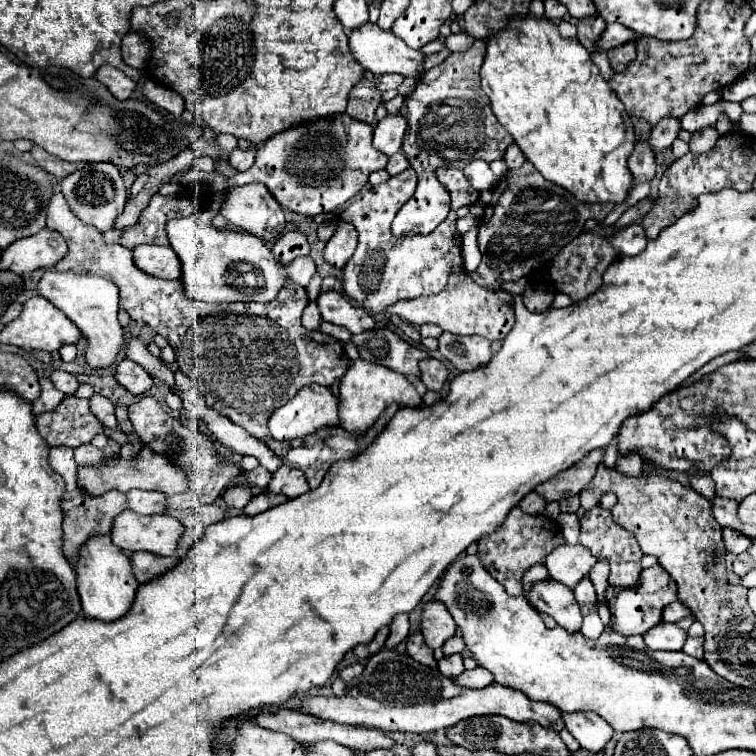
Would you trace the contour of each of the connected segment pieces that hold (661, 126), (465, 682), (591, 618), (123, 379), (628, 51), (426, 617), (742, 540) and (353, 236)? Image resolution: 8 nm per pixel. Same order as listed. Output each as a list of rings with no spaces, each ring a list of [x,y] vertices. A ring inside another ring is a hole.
[[[661,119],[661,123],[657,123],[651,131],[651,137],[649,137],[651,149],[655,153],[665,151],[677,139],[679,131],[681,131],[681,119]]]
[[[475,667],[473,671],[465,671],[461,677],[457,677],[455,683],[463,685],[463,687],[471,687],[471,689],[483,689],[489,683],[493,683],[493,675],[489,671],[485,671],[483,667]]]
[[[591,611],[583,617],[580,631],[587,639],[599,639],[599,635],[603,633],[603,621],[601,617],[597,615],[597,611]]]
[[[123,359],[119,365],[117,365],[117,381],[121,387],[125,387],[129,393],[133,395],[141,395],[141,393],[147,393],[153,385],[153,379],[151,375],[137,363],[133,363],[131,359]]]
[[[629,41],[629,43],[621,45],[621,47],[609,49],[607,55],[609,55],[609,61],[611,61],[613,71],[615,71],[615,73],[621,73],[621,71],[625,71],[625,67],[635,59],[635,43]]]
[[[429,601],[423,607],[421,615],[421,633],[425,637],[425,643],[431,649],[443,647],[447,639],[451,639],[457,631],[457,625],[453,623],[453,617],[449,615],[447,607],[441,605],[439,601]]]
[[[723,529],[723,543],[725,543],[727,553],[739,555],[739,553],[743,553],[751,545],[751,539],[745,537],[743,533],[735,531],[735,529]]]
[[[341,223],[331,241],[327,243],[323,259],[333,267],[343,269],[345,263],[351,259],[355,247],[357,247],[357,231],[351,227],[351,223]]]

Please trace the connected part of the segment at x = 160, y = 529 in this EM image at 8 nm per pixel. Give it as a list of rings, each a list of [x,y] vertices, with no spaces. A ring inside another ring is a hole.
[[[131,509],[117,515],[113,543],[123,551],[151,551],[155,555],[177,555],[177,541],[183,525],[169,515],[139,515]]]

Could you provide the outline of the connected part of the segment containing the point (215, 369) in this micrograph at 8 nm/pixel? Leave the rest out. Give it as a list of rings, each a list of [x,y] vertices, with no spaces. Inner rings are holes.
[[[55,187],[55,193],[51,197],[49,203],[49,217],[47,217],[47,225],[51,231],[57,231],[65,237],[67,247],[69,247],[69,255],[57,263],[57,271],[77,271],[87,273],[87,275],[101,275],[105,279],[109,279],[111,283],[115,283],[121,291],[121,309],[127,311],[131,315],[133,321],[141,321],[147,323],[155,333],[163,335],[169,345],[173,347],[175,355],[177,355],[177,365],[179,371],[187,373],[191,377],[191,381],[195,383],[195,387],[205,395],[207,399],[207,407],[213,407],[215,411],[219,411],[221,415],[229,417],[235,425],[247,429],[253,437],[257,437],[259,441],[265,441],[267,447],[271,447],[271,451],[285,463],[291,465],[295,469],[301,469],[307,477],[307,483],[311,489],[315,489],[325,473],[329,471],[333,461],[341,461],[341,459],[351,459],[361,455],[373,441],[357,441],[353,435],[349,435],[347,431],[343,431],[341,427],[329,429],[329,437],[339,435],[339,439],[295,439],[295,441],[277,441],[269,435],[267,431],[267,421],[271,417],[271,413],[275,409],[279,409],[285,401],[293,399],[297,395],[297,391],[301,389],[301,365],[349,365],[349,357],[343,351],[343,345],[331,337],[325,335],[321,331],[309,331],[301,325],[301,315],[303,309],[307,307],[307,293],[303,287],[299,285],[287,285],[285,289],[279,291],[277,299],[271,303],[233,303],[233,305],[207,305],[207,303],[199,303],[193,301],[185,295],[185,287],[183,281],[161,281],[157,277],[149,277],[145,275],[135,263],[133,263],[133,253],[127,247],[121,245],[105,245],[101,231],[97,231],[95,227],[83,223],[81,219],[77,219],[77,215],[73,215],[73,211],[69,209],[65,197],[61,195],[59,187]],[[195,327],[195,331],[191,333],[191,341],[189,341],[189,329]]]

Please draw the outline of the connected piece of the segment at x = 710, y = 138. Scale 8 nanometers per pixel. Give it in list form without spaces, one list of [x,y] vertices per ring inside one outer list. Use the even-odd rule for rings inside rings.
[[[705,127],[701,131],[695,131],[691,141],[689,141],[689,151],[693,155],[701,155],[701,153],[707,153],[709,149],[713,149],[713,145],[717,143],[719,135],[715,131],[715,127]]]

